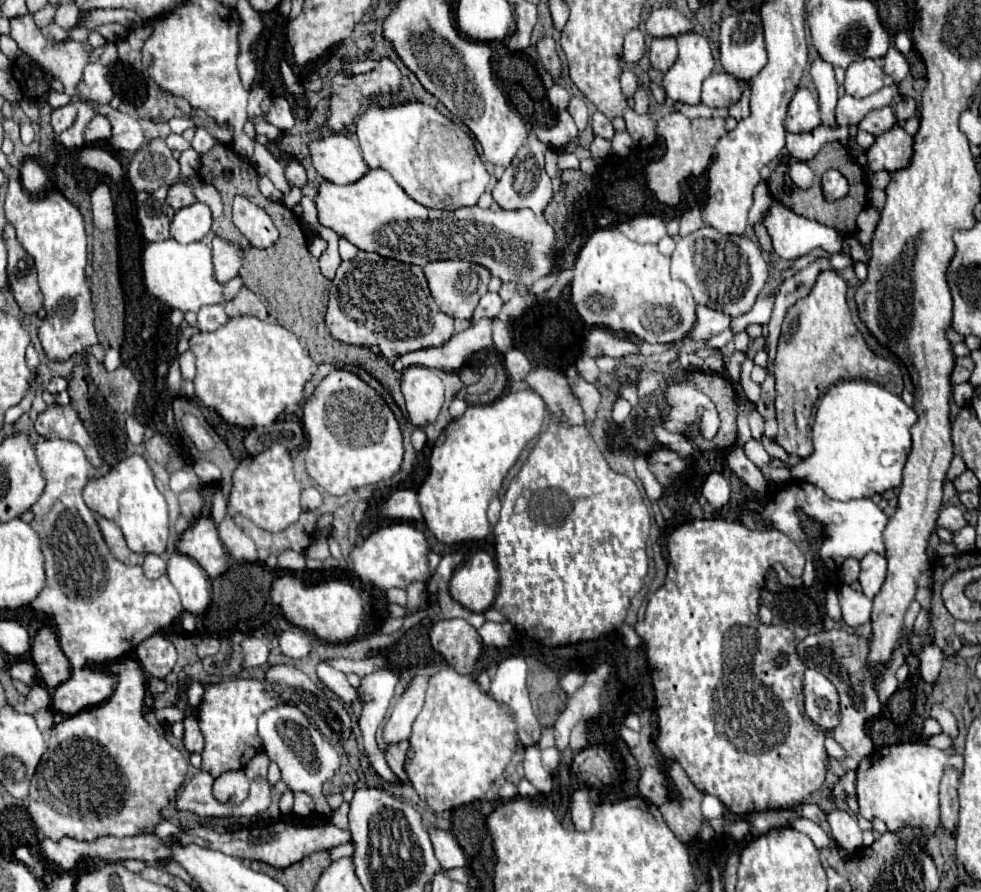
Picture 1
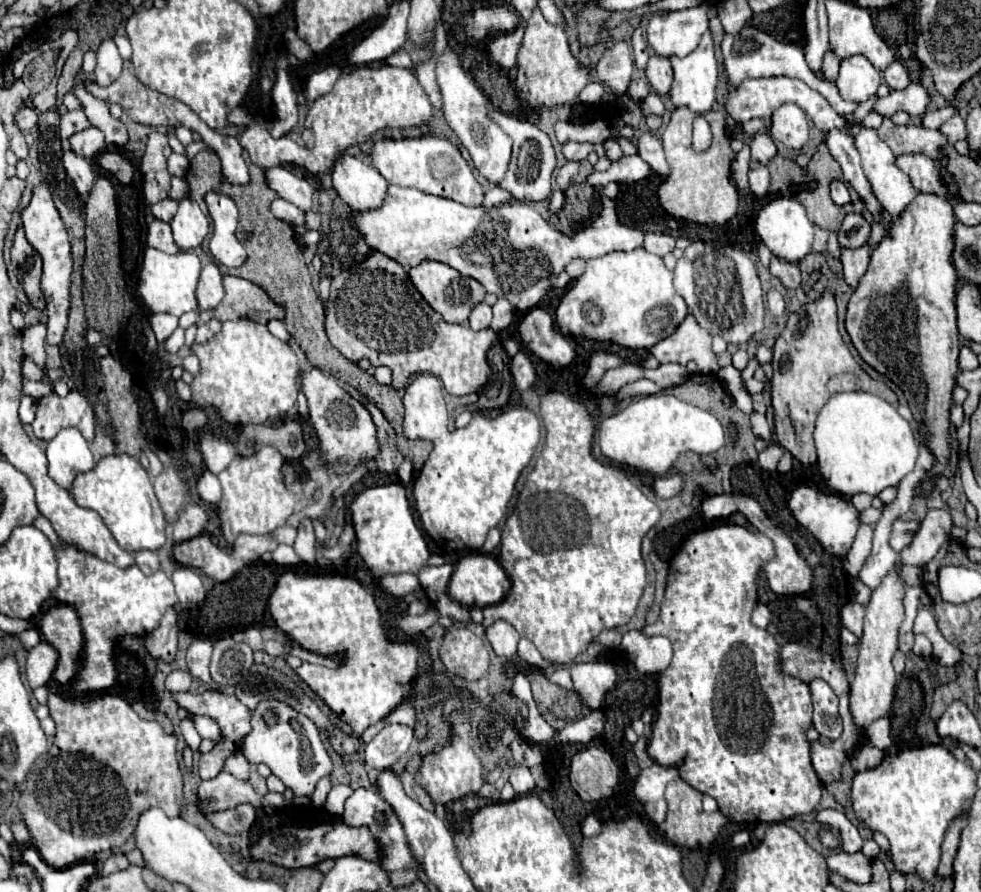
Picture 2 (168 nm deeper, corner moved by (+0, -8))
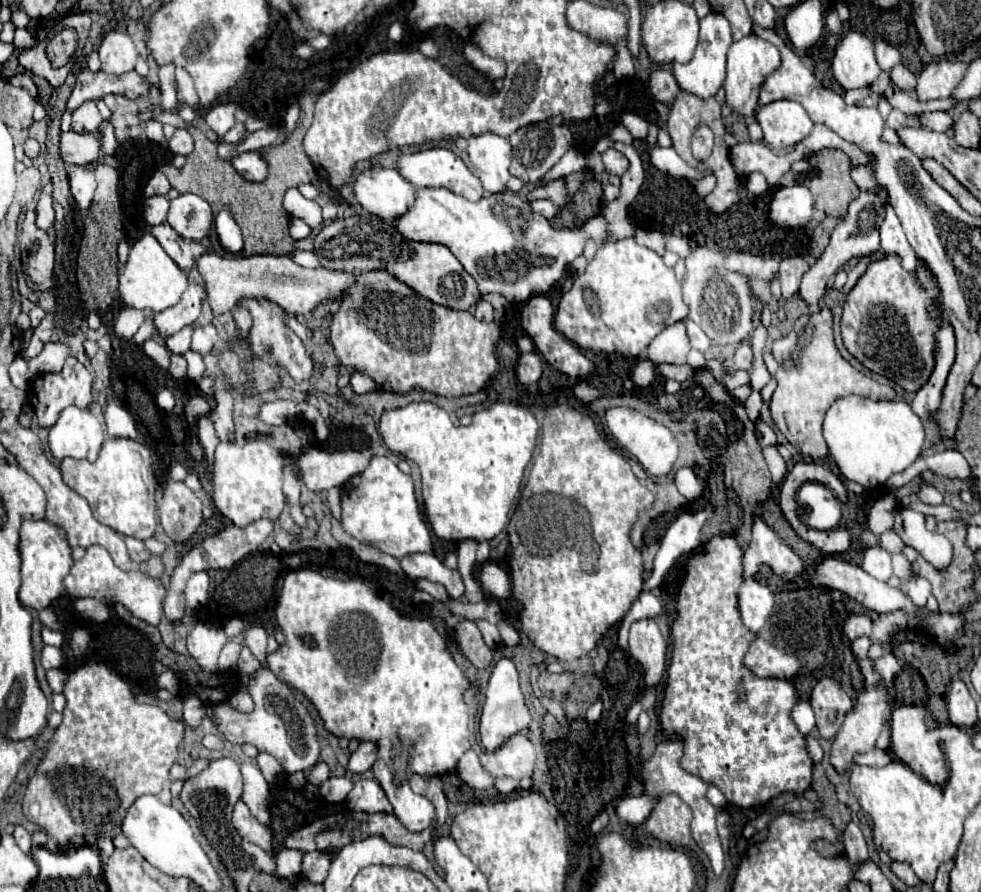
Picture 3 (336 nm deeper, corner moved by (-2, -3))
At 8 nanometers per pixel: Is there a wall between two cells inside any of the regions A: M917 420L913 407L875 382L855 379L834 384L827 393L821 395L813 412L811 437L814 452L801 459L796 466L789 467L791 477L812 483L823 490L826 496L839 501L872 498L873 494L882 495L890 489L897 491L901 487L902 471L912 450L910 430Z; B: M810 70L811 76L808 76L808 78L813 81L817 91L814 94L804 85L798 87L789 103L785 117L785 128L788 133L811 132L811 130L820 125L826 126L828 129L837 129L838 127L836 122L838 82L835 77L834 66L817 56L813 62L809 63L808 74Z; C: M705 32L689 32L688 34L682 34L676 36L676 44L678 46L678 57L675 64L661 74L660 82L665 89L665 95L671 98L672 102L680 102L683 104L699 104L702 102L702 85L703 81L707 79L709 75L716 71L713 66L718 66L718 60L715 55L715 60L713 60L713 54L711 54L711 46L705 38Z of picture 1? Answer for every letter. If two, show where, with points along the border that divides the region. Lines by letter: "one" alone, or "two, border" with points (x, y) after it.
A: one
B: two, border (816, 94), (818, 109), (821, 124)
C: one

